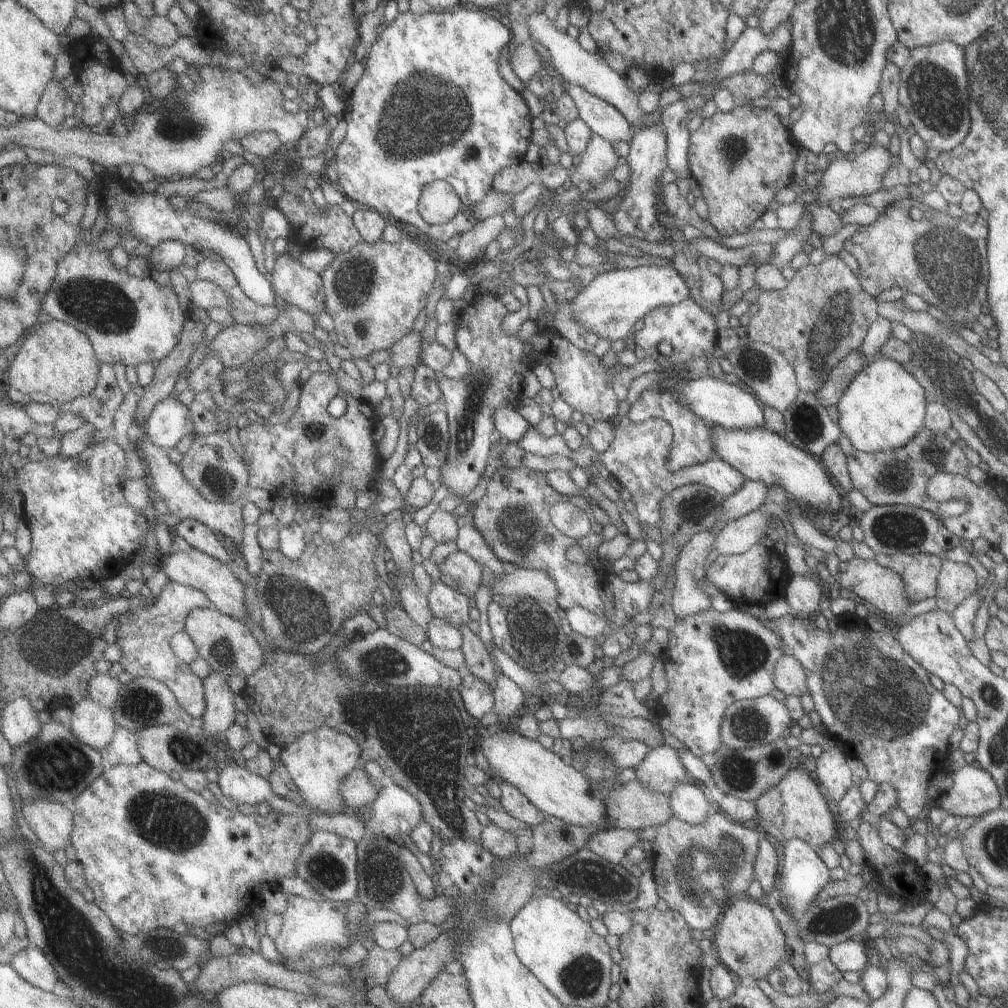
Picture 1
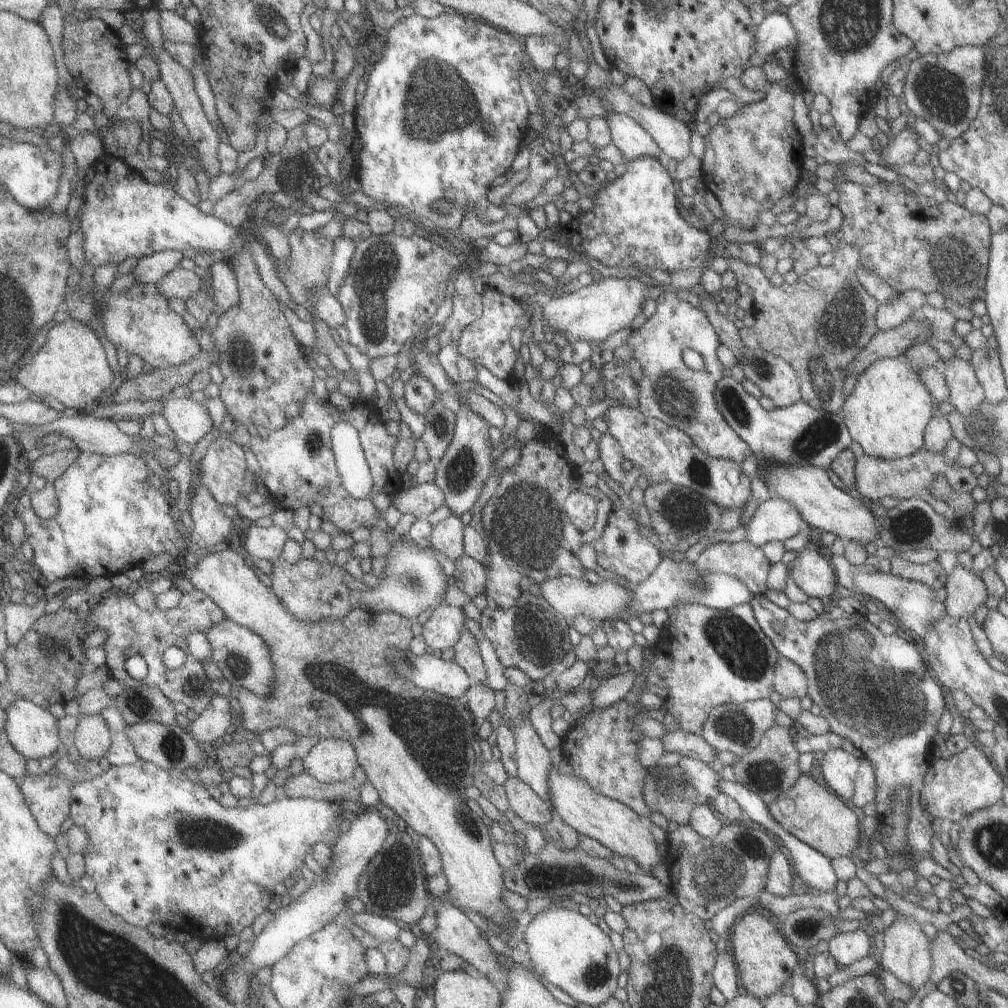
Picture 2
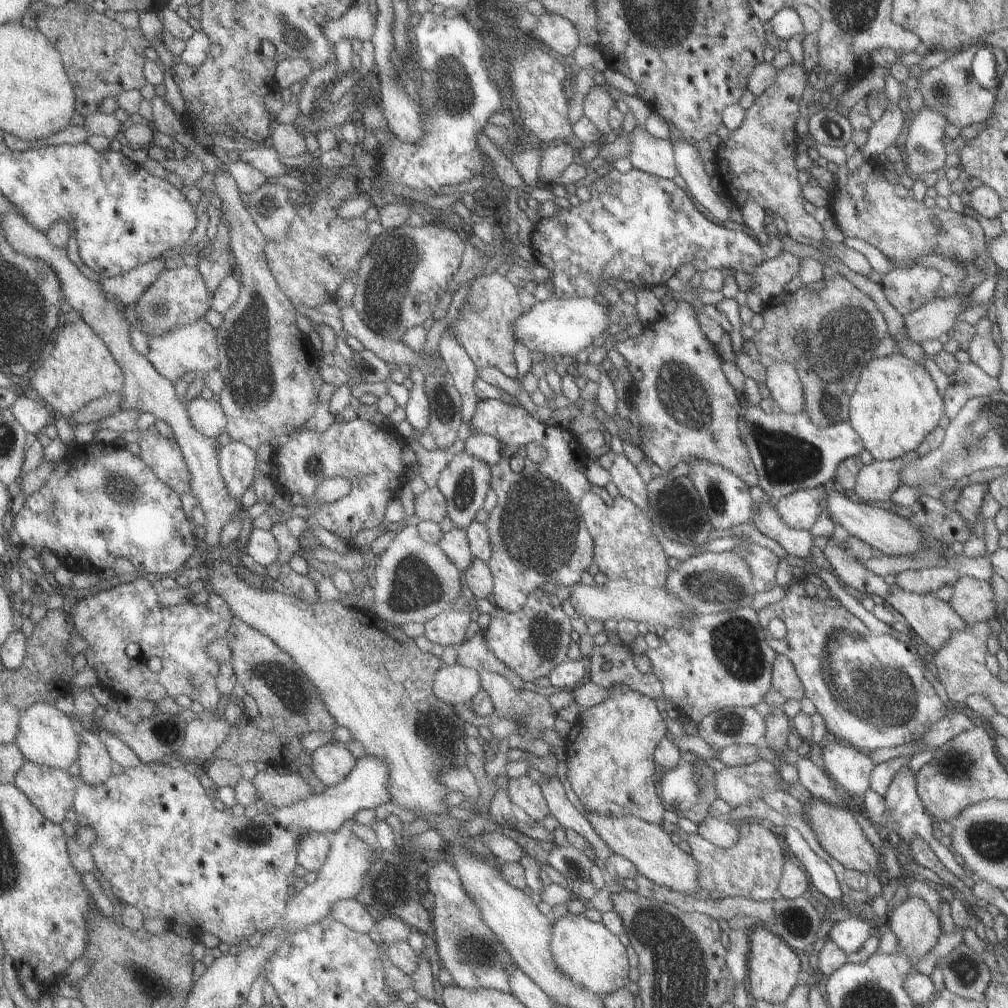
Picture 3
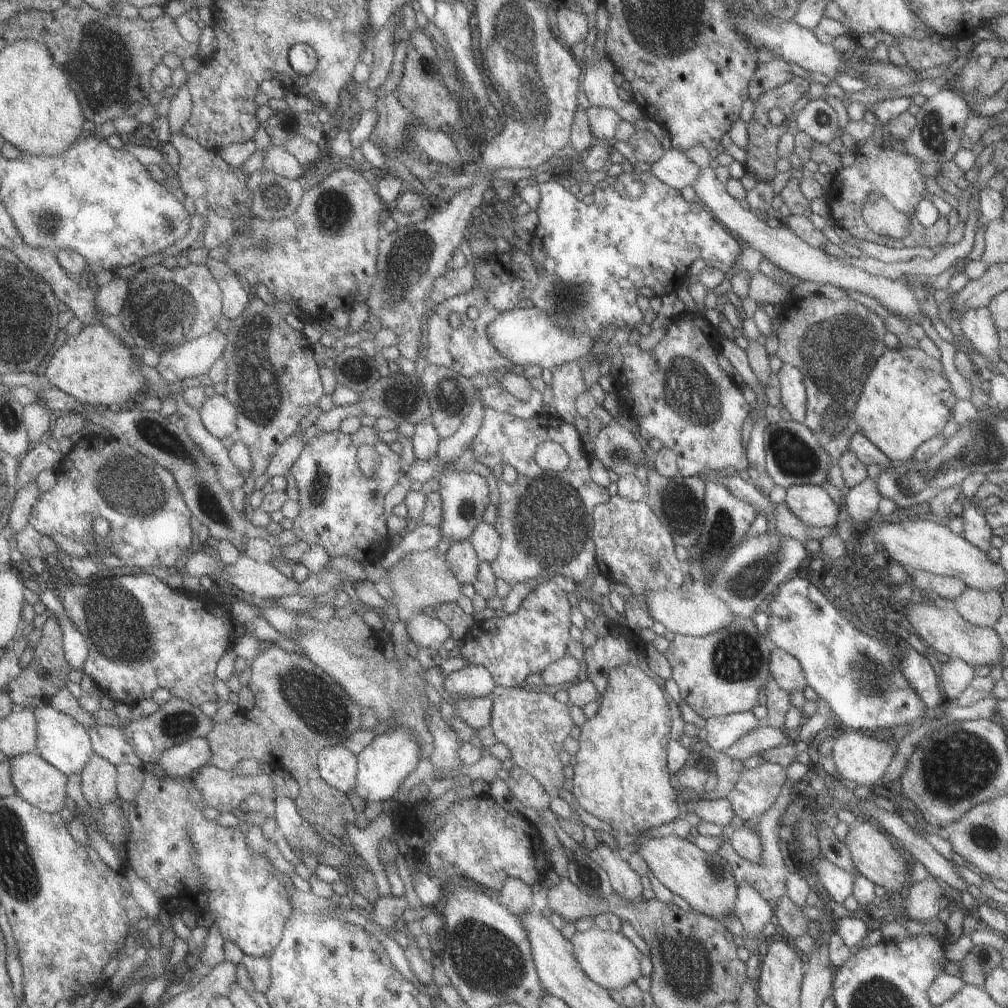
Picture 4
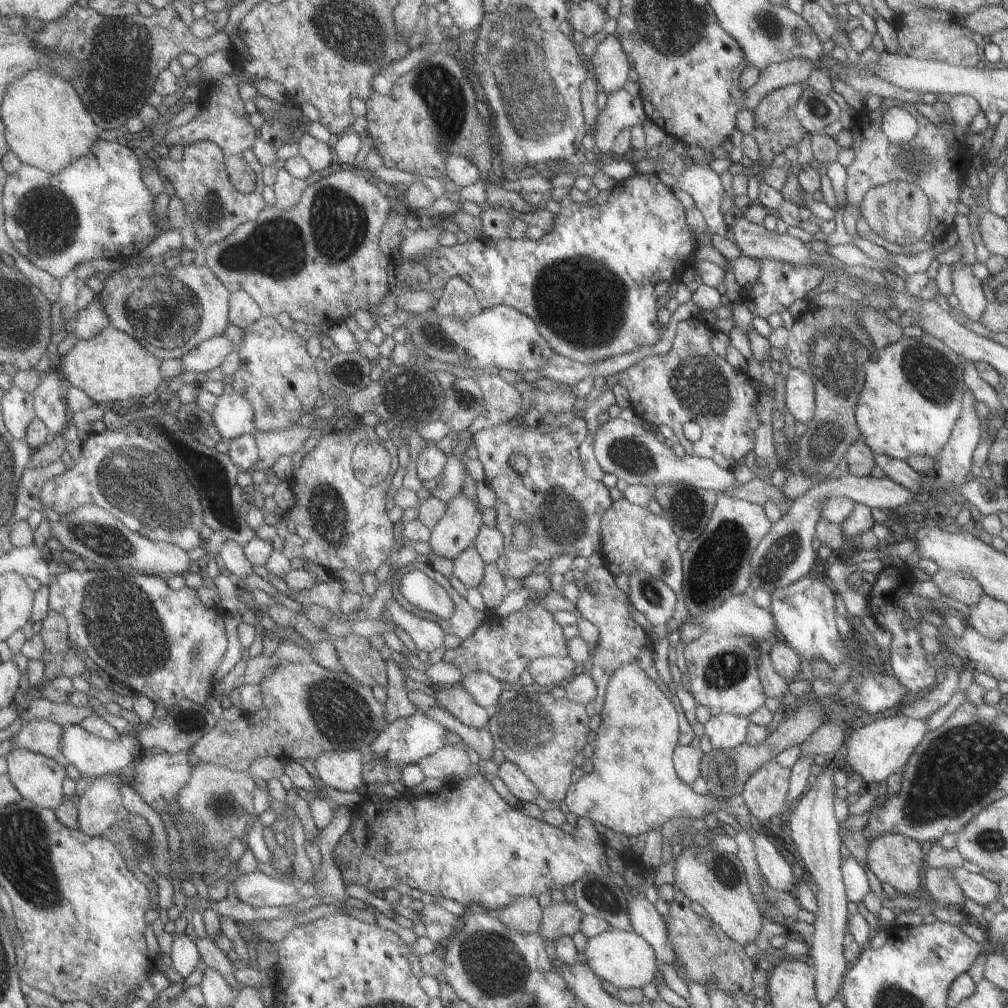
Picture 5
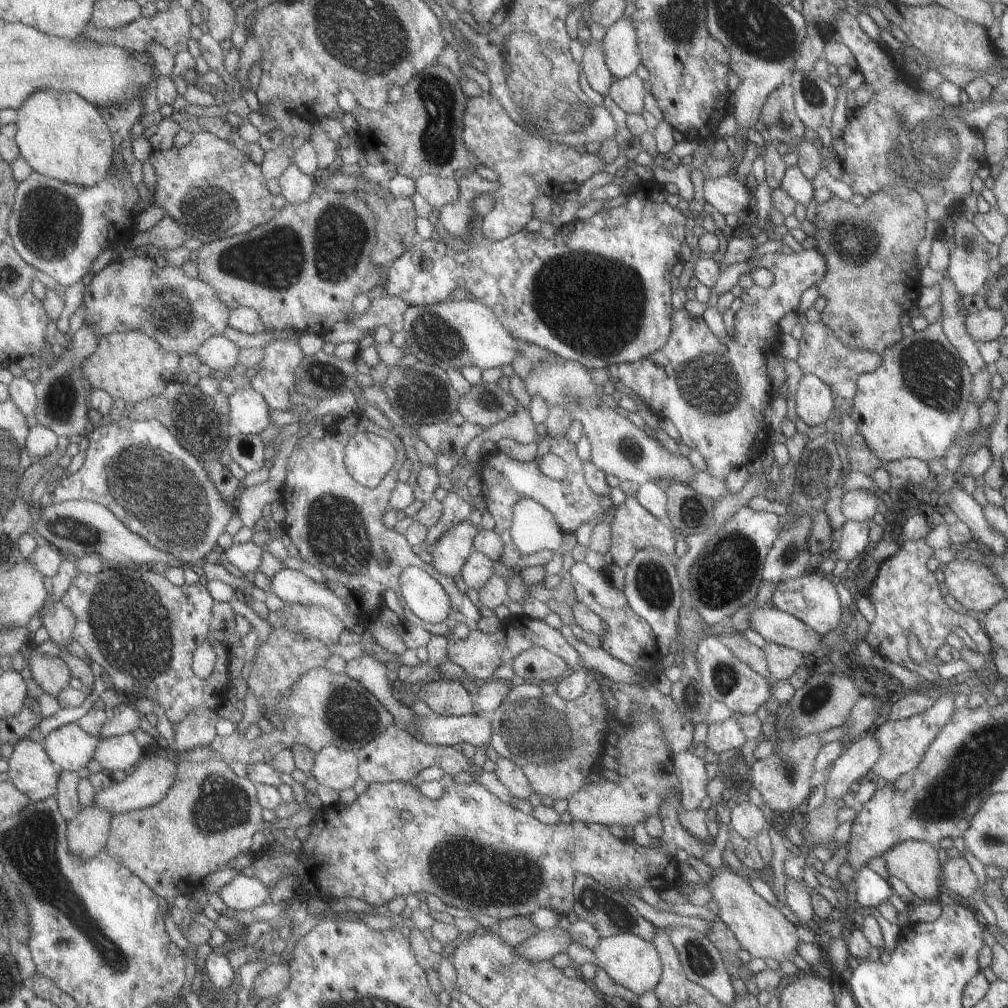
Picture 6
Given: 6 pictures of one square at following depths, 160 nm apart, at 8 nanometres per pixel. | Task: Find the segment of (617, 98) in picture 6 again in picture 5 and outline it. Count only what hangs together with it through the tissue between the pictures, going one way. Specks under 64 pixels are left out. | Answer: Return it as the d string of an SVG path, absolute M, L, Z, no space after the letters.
M623 88L607 94L607 102L596 115L595 151L607 153L617 134L627 127L641 125L646 116L638 98L629 96Z

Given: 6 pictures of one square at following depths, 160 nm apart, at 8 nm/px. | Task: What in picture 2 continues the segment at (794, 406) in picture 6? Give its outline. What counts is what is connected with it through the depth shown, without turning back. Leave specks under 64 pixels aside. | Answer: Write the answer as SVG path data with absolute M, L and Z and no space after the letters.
M744 347L741 360L735 364L742 370L743 378L757 386L775 407L787 407L801 399L795 372L779 356L761 348Z

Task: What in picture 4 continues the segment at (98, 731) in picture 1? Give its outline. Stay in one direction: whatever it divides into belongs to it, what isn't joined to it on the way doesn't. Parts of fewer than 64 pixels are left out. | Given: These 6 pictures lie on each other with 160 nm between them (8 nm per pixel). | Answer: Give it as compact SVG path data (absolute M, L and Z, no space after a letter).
M93 754L81 770L82 795L89 806L105 808L117 796L117 768L101 756Z

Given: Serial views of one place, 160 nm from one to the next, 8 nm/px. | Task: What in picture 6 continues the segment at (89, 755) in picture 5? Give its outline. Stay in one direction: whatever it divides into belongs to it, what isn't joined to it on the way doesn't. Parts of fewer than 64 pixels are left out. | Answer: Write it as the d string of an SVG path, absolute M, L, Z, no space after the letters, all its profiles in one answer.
M131 733L103 738L97 744L95 760L105 773L129 770L145 757L144 749Z

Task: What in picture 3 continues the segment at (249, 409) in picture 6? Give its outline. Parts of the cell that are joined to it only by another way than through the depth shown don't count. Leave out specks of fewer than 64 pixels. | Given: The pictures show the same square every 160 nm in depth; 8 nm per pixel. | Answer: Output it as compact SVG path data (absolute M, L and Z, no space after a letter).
M198 397L187 400L187 414L193 426L207 438L219 438L223 432L227 433L227 416L217 400L204 400Z

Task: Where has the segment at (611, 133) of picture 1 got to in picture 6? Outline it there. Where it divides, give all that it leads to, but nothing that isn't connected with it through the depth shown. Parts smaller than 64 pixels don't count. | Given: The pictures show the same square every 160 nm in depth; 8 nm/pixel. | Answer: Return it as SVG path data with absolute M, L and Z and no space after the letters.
M704 176L702 180L703 198L708 211L716 211L725 216L726 214L735 214L753 210L754 200L752 192L739 181L717 176Z

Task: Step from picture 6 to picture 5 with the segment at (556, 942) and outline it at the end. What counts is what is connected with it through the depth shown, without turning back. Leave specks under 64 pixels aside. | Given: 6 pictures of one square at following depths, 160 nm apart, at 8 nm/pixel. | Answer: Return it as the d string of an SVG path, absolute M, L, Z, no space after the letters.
M551 900L542 909L538 934L542 936L543 940L550 940L553 943L559 936L571 938L579 930L582 916L583 912L579 912L574 903L566 900L555 903Z

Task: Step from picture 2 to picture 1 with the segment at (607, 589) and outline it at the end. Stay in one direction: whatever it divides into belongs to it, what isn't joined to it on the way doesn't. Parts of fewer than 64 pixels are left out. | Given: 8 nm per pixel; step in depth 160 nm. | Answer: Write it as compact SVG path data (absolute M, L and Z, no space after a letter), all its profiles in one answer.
M516 567L513 572L503 572L499 577L494 574L491 593L493 596L513 595L534 598L546 603L553 603L553 606L557 608L556 596L558 590L555 588L553 581L539 569Z

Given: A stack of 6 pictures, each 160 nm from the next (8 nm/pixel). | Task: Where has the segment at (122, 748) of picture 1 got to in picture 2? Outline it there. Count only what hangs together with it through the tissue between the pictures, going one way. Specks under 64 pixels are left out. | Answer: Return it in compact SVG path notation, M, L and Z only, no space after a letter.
M115 700L113 701L113 708L105 710L100 716L111 728L112 744L105 754L105 758L111 762L111 765L131 765L140 760L133 742L130 742L127 737L128 725L121 716Z

